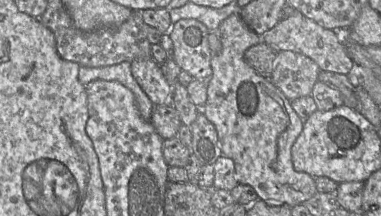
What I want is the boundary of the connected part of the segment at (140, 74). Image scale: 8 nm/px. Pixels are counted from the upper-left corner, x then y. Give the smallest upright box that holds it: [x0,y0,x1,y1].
[131,59,173,105]

